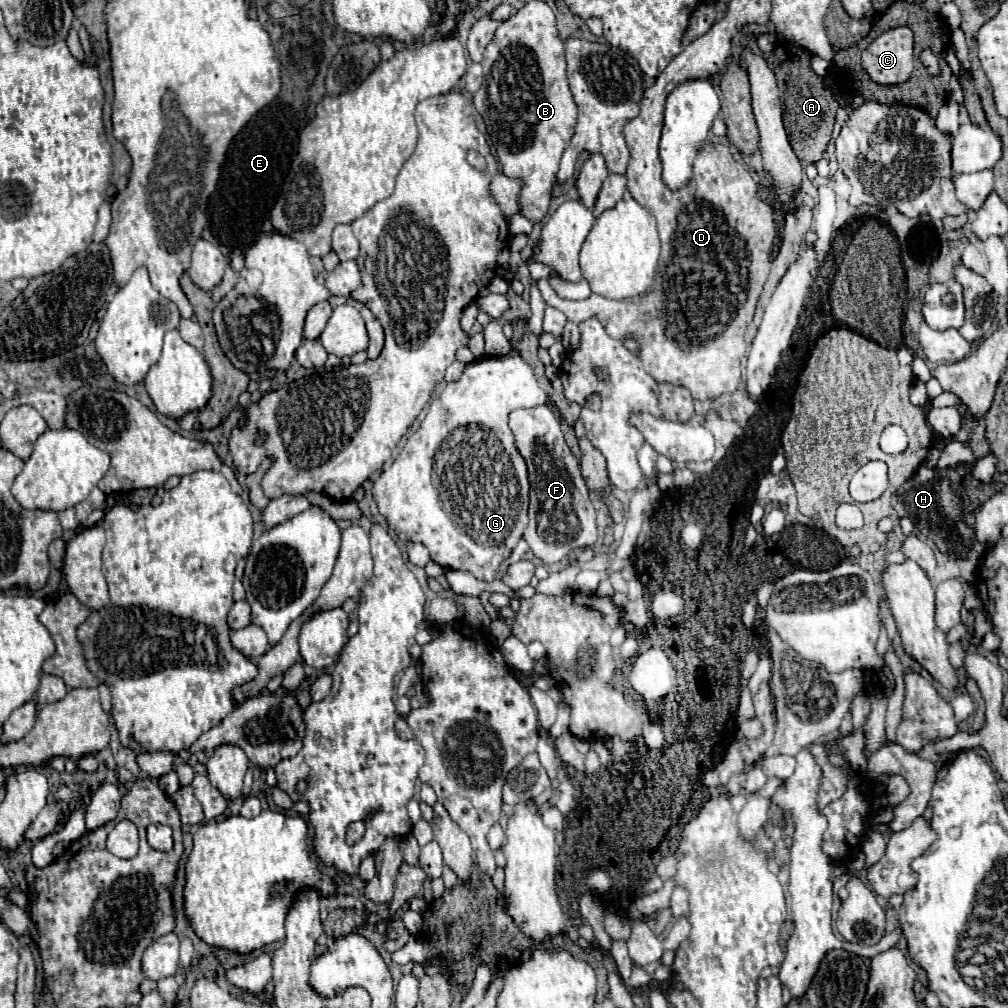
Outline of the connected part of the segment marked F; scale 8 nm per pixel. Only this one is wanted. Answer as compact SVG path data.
M549 406L511 412L509 428L515 434L515 444L529 468L531 502L525 540L541 562L561 562L573 548L591 546L597 540L595 508L589 502L587 486L579 472L579 460L571 454L561 432L561 422Z

